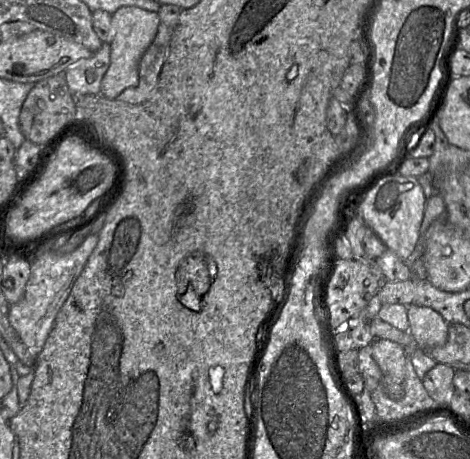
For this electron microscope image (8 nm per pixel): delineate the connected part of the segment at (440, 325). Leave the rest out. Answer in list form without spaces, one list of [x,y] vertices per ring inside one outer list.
[[[408,305],[409,331],[416,345],[428,349],[443,346],[448,339],[450,323],[426,306]]]

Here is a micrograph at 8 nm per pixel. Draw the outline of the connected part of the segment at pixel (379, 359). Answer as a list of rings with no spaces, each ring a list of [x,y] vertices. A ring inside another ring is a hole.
[[[374,339],[371,355],[382,373],[384,392],[392,399],[403,393],[407,349],[399,343],[387,339]]]

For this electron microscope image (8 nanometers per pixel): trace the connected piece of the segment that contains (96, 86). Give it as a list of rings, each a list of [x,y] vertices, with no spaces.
[[[103,43],[91,57],[69,65],[63,73],[73,94],[99,94],[101,81],[110,64],[110,45]]]

